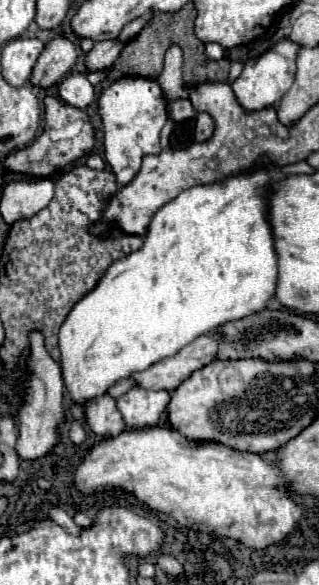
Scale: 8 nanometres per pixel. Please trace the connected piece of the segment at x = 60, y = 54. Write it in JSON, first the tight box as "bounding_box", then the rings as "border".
{"bounding_box":[30,36,76,88],"border":[[[58,36],[46,44],[44,52],[40,54],[40,58],[32,70],[30,82],[40,88],[50,88],[50,86],[58,84],[74,64],[76,64],[74,44],[70,40],[64,40]]]}

